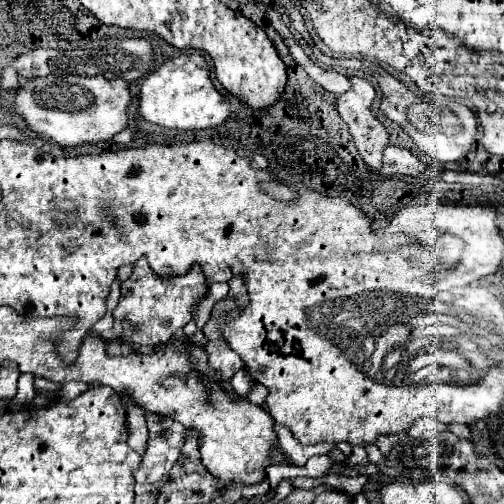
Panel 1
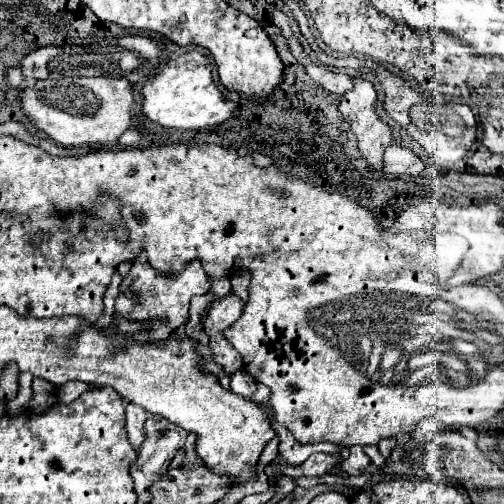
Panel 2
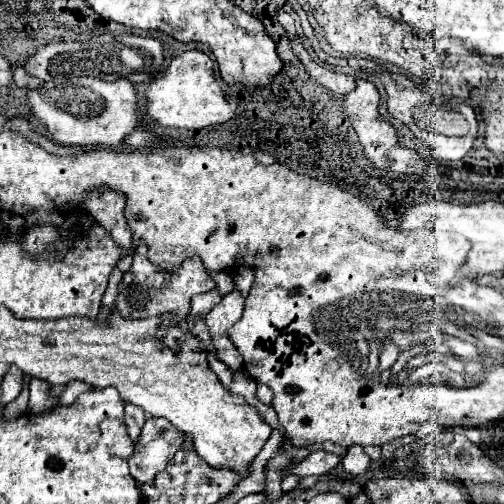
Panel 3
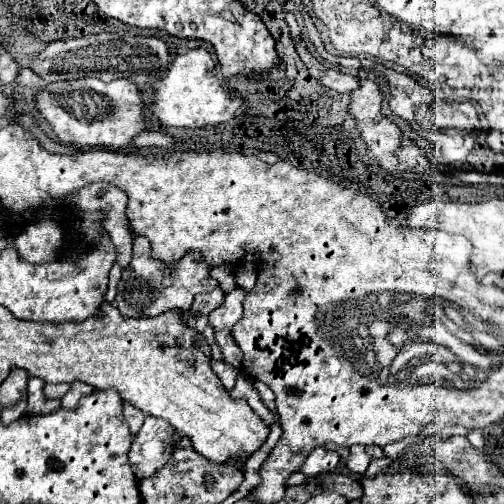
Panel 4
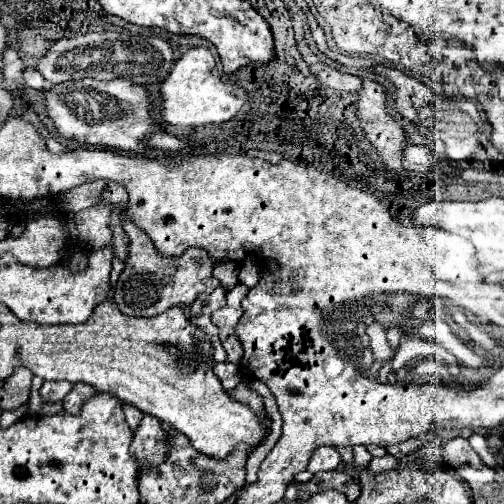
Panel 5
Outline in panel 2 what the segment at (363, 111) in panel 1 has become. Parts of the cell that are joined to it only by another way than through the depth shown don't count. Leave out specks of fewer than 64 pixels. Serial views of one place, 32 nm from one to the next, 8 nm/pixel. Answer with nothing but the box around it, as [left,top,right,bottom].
[338,78,392,170]

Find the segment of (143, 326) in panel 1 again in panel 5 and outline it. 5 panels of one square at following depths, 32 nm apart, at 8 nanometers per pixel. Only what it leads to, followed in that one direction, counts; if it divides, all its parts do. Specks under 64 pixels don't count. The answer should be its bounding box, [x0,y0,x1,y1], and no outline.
[114,214,220,316]

